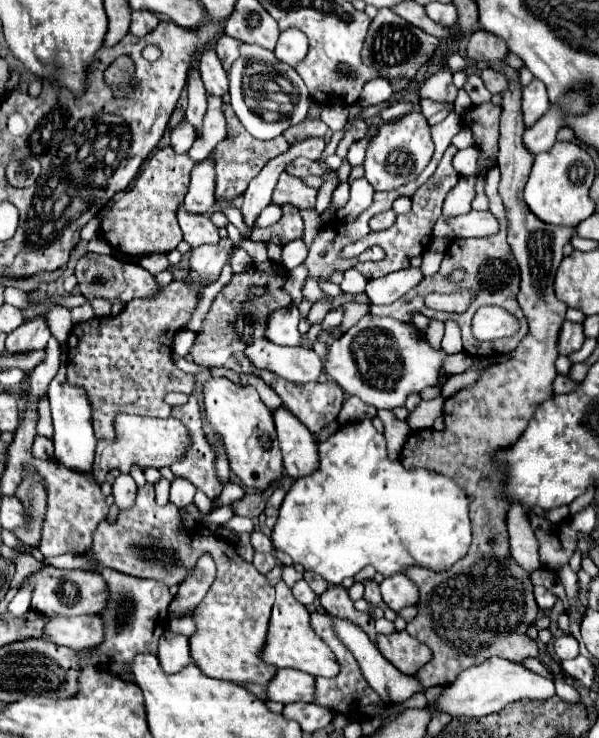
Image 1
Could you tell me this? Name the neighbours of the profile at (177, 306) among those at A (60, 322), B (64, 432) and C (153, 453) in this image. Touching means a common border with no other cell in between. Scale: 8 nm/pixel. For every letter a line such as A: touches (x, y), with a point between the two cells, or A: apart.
A: touches (69, 333)
B: touches (81, 388)
C: touches (134, 415)

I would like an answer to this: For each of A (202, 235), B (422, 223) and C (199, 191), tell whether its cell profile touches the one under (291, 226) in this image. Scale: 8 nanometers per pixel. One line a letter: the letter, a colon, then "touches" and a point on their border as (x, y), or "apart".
A: apart
B: apart
C: apart

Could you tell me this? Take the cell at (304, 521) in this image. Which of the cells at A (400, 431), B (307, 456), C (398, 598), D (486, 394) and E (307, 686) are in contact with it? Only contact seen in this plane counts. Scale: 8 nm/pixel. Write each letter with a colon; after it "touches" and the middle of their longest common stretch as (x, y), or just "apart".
A: touches (386, 449)
B: touches (318, 466)
C: touches (393, 575)
D: touches (469, 516)
E: apart

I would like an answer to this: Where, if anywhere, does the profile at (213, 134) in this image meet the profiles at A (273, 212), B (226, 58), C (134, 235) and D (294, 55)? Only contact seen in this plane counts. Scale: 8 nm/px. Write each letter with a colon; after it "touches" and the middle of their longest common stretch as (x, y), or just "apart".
A: apart
B: apart
C: touches (192, 158)
D: apart

